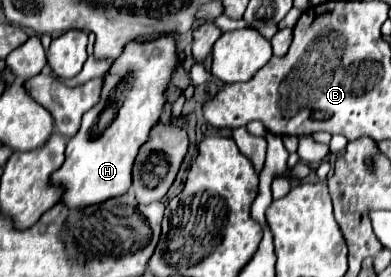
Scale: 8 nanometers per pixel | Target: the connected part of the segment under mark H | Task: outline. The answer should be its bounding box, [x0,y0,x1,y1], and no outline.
[52,34,186,208]

